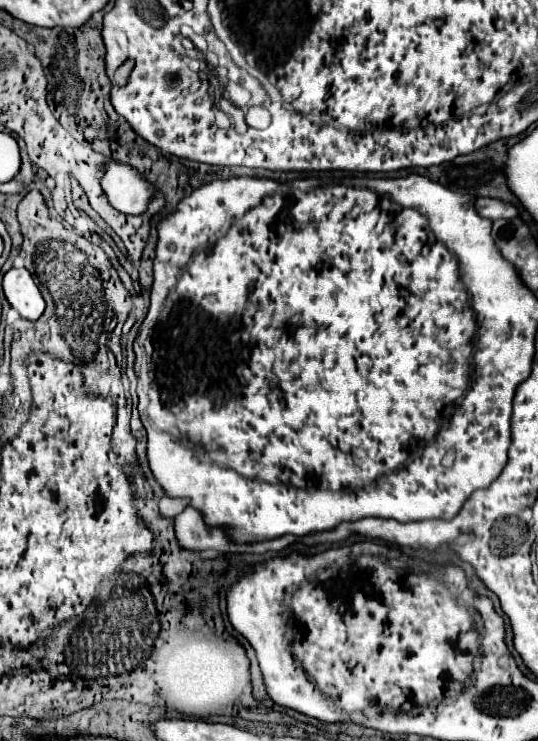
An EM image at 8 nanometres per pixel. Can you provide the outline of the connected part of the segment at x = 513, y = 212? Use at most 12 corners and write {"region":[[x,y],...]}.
{"region":[[479,197],[475,207],[481,217],[511,219],[519,215],[515,205],[501,199]]}

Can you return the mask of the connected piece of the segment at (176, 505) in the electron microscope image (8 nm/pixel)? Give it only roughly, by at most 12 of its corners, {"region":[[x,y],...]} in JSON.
{"region":[[169,499],[159,501],[161,517],[175,519],[185,509],[185,499]]}

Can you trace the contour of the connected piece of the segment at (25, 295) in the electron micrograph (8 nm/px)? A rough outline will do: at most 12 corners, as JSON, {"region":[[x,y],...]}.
{"region":[[27,269],[3,277],[3,293],[23,319],[45,311],[41,291]]}

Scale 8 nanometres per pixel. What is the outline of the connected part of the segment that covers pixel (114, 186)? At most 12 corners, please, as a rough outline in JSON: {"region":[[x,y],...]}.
{"region":[[111,163],[101,187],[111,205],[143,213],[155,193],[125,163]]}

